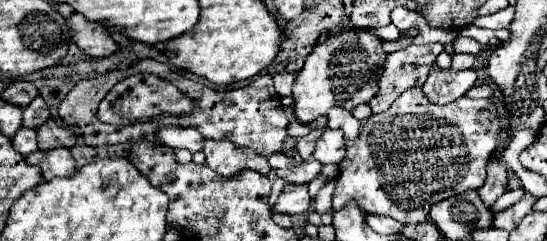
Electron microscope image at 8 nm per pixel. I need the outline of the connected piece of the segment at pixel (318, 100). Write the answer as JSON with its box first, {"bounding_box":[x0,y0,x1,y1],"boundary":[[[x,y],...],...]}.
{"bounding_box":[294,28,386,124],"boundary":[[[350,28],[338,34],[328,34],[318,42],[312,54],[306,58],[304,68],[294,82],[294,114],[302,124],[310,124],[332,106],[354,110],[360,104],[368,104],[376,94],[376,78],[386,62],[384,42],[370,30]]]}

